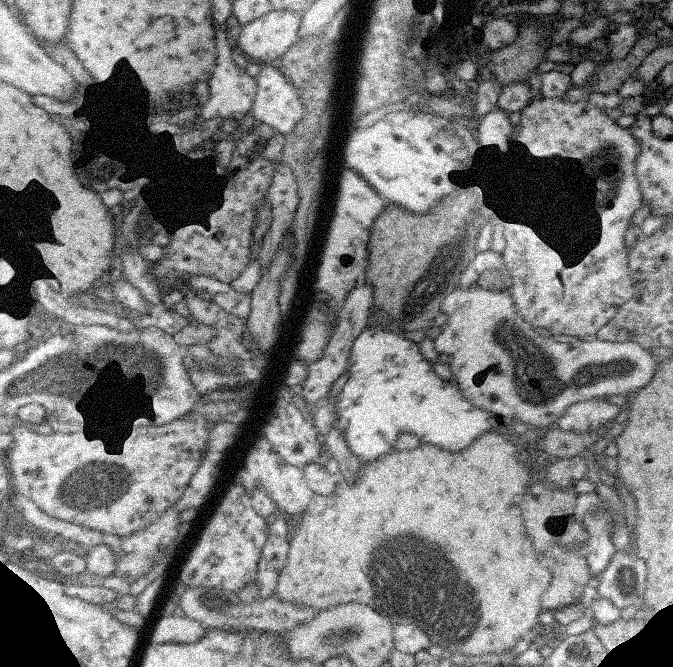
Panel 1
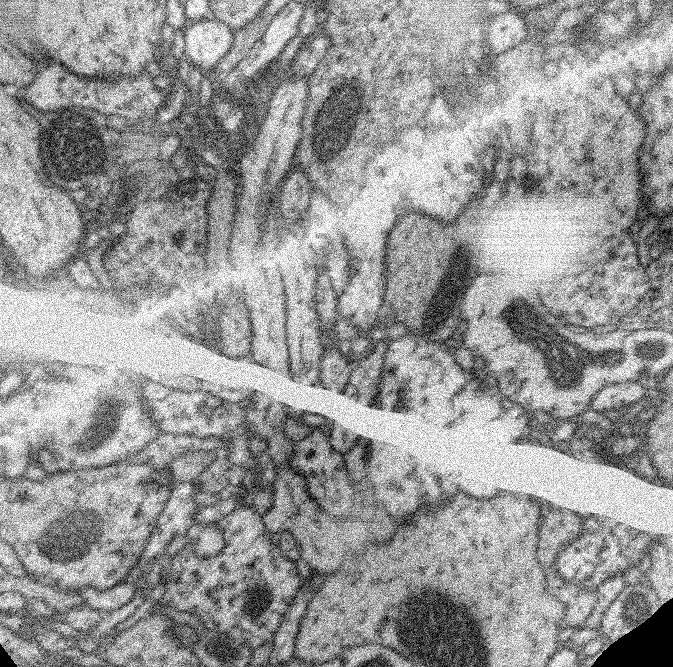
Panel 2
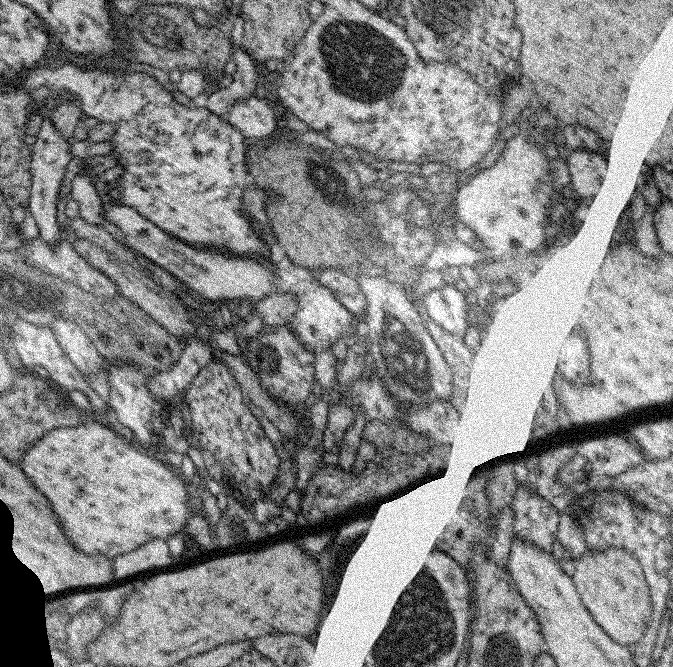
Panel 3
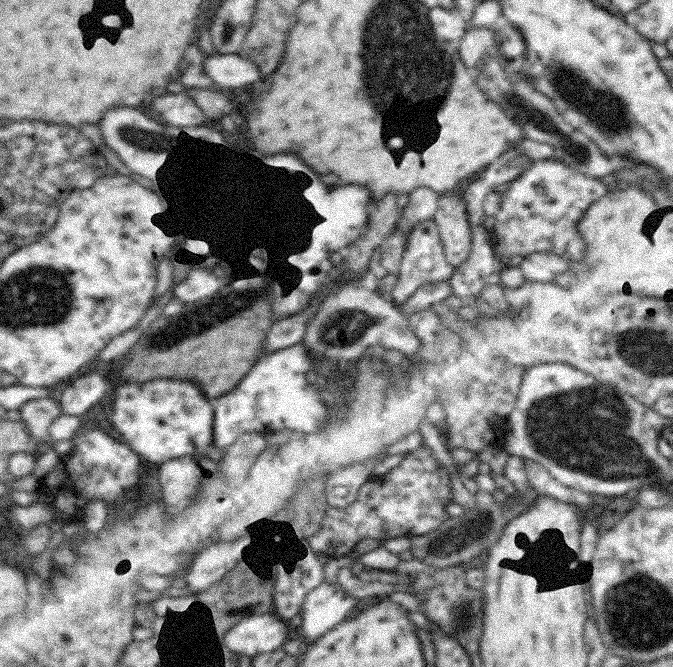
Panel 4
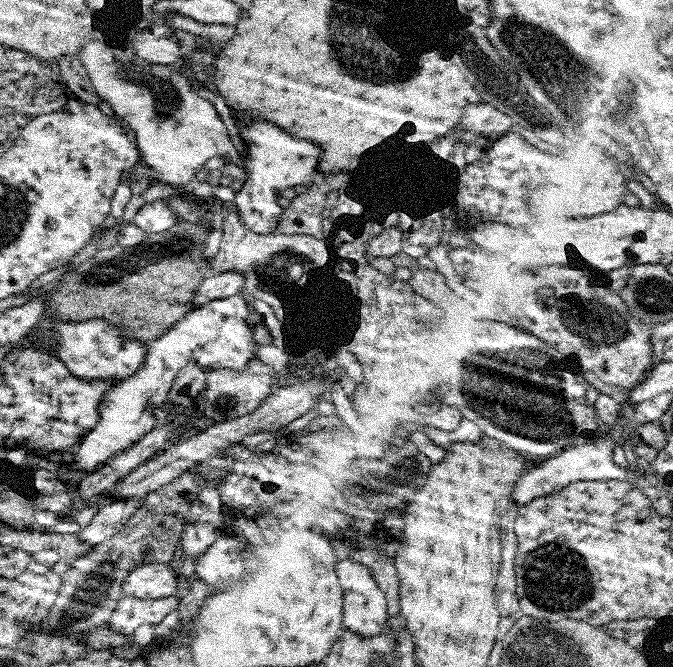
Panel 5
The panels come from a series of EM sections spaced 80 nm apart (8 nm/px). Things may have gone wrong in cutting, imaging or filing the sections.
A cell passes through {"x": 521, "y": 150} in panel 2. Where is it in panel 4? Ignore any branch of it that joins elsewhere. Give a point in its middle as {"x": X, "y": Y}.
{"x": 77, "y": 398}

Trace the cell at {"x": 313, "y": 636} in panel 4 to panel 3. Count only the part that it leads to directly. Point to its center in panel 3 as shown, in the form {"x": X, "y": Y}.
{"x": 131, "y": 397}

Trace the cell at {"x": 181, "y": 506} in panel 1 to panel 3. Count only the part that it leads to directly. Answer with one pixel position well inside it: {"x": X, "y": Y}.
{"x": 534, "y": 519}

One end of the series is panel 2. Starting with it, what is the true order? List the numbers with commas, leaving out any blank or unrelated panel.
2, 1, 4, 5, 3

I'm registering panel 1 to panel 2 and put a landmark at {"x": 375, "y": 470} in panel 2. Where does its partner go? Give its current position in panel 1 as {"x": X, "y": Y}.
{"x": 342, "y": 431}

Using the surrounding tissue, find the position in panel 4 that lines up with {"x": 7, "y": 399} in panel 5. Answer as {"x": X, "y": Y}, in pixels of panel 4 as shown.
{"x": 73, "y": 479}

